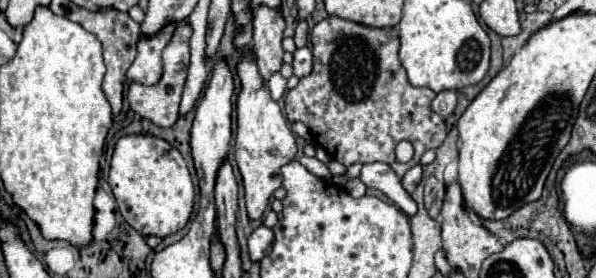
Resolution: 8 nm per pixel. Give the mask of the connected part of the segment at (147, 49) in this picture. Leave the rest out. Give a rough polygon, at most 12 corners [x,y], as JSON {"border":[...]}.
{"border":[[174,24],[140,38],[126,72],[130,82],[152,86],[162,76],[162,50]]}

